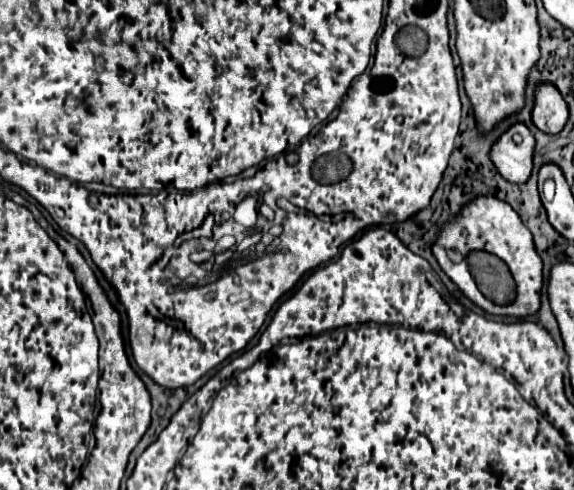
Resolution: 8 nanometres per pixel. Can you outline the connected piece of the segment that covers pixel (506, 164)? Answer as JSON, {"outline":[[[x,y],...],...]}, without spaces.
{"outline":[[[514,124],[500,136],[500,140],[492,146],[492,160],[498,172],[514,184],[524,184],[532,174],[532,158],[534,158],[534,136],[522,124]]]}

